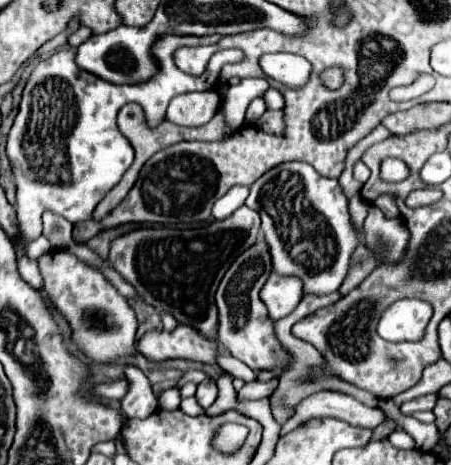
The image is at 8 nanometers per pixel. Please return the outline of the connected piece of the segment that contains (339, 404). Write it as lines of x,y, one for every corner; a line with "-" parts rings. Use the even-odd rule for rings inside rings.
322,391
322,393
316,393
308,399
304,399
296,407
296,415
282,426
280,437
290,433
302,421
308,421
312,417
328,417
328,415
342,419
342,421
348,421
350,425
368,427
368,429
374,429
380,423
384,423
386,419
390,419
382,409
378,409
378,407
370,409
370,407
358,403
354,397
348,397
342,393

